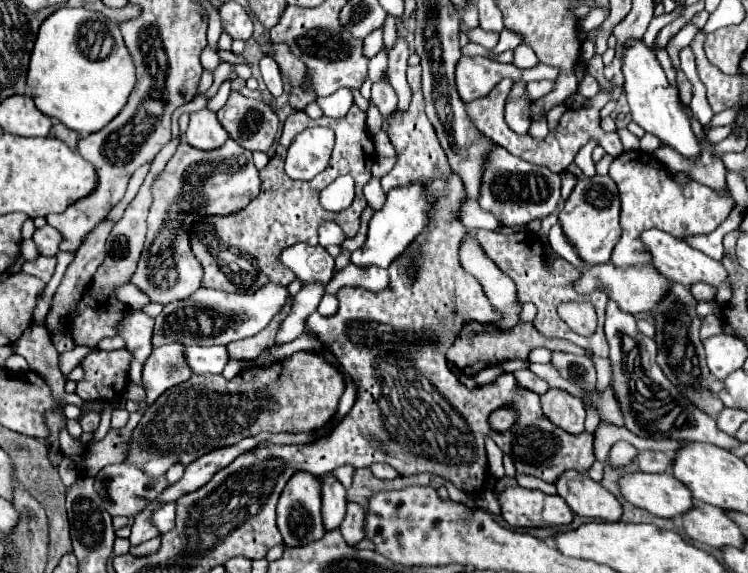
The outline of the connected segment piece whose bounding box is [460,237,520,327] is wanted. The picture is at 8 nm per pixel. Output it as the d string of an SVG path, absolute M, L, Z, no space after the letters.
M468 237L462 243L460 261L462 261L462 267L468 273L478 277L478 281L480 281L486 297L490 299L490 303L504 313L504 317L498 321L498 325L510 327L510 323L518 323L520 303L516 299L516 285L514 285L514 281L508 275L504 275L482 253L482 249L478 247L478 243L472 237Z

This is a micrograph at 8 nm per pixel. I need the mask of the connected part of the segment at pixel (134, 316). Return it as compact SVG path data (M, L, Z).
M130 311L124 317L124 325L120 325L120 337L126 341L128 351L134 357L132 369L130 369L130 383L140 385L142 383L142 363L152 353L152 331L154 331L154 319L148 317L144 311Z

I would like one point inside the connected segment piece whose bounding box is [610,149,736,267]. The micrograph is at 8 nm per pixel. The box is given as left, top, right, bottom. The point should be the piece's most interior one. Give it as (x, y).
(650, 197)

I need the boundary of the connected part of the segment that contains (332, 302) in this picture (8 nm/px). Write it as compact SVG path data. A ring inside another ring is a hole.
M324 295L320 305L318 305L318 313L328 317L328 315L334 315L336 311L338 311L338 299L336 299L336 295Z

